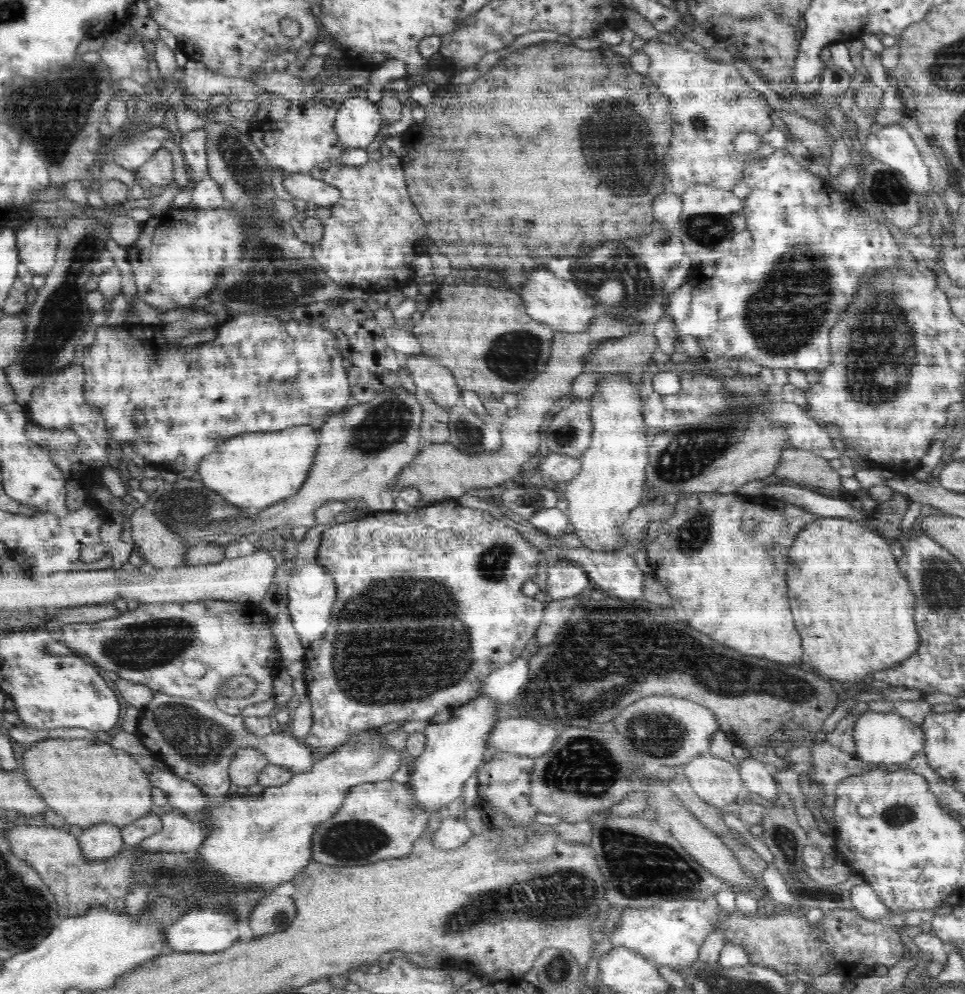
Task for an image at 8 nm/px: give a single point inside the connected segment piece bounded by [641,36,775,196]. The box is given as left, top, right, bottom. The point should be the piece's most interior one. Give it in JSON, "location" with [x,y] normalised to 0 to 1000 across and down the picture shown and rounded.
{"location":[736,103]}

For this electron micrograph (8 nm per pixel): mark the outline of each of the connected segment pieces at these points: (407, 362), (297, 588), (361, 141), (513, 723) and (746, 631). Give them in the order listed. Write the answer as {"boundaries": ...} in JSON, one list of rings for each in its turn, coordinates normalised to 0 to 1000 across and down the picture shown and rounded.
{"boundaries":[[[[444,358],[419,359],[416,362],[419,371],[427,376],[429,386],[439,390],[439,396],[456,408],[479,408],[477,406],[477,392],[466,376],[467,372],[457,368],[450,360]]],[[[310,563],[304,565],[301,572],[298,591],[298,614],[305,634],[313,650],[317,653],[325,644],[334,642],[342,628],[345,608],[349,601],[349,590],[345,579],[327,563]]],[[[361,97],[350,107],[347,132],[359,149],[377,149],[388,143],[396,127],[390,101]]],[[[521,719],[506,740],[504,753],[539,761],[556,762],[572,755],[578,744],[578,732],[562,729],[549,722]]],[[[706,496],[703,505],[699,508],[701,513],[694,521],[690,521],[682,531],[680,541],[670,548],[670,562],[676,571],[676,578],[681,580],[693,599],[696,601],[696,611],[701,614],[699,622],[711,624],[717,632],[723,632],[725,636],[734,638],[738,644],[744,644],[756,652],[763,652],[769,658],[777,658],[777,660],[790,660],[802,666],[810,666],[821,668],[827,666],[831,660],[831,650],[829,650],[829,640],[821,628],[821,618],[819,618],[819,610],[817,610],[817,594],[815,594],[815,551],[819,551],[819,547],[823,547],[823,539],[827,539],[827,535],[831,535],[835,528],[849,522],[848,518],[837,515],[835,512],[822,509],[815,505],[806,505],[798,498],[770,498],[764,496]]]]}

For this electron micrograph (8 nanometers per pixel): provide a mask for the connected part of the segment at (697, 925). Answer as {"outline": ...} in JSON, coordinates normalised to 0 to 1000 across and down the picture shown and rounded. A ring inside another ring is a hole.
{"outline":[[[723,902],[692,904],[683,911],[672,913],[649,913],[635,939],[628,943],[636,953],[652,954],[680,971],[692,972],[703,978],[705,974],[713,974],[723,966],[731,943],[741,938],[746,918],[747,912],[741,904]]]}

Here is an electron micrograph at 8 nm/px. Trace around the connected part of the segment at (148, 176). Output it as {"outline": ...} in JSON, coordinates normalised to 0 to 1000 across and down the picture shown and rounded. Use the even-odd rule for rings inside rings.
{"outline":[[[165,149],[145,169],[139,171],[141,183],[148,187],[151,195],[158,187],[174,187],[180,180],[180,163],[174,149]]]}

